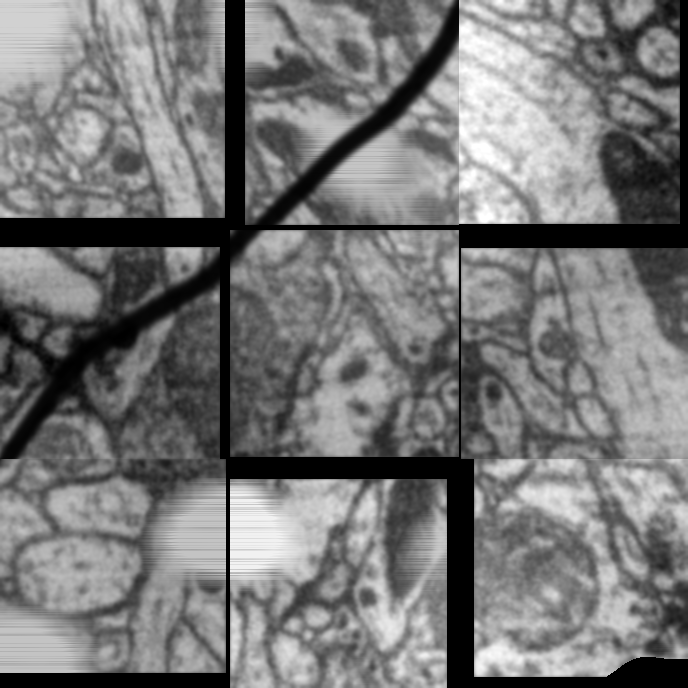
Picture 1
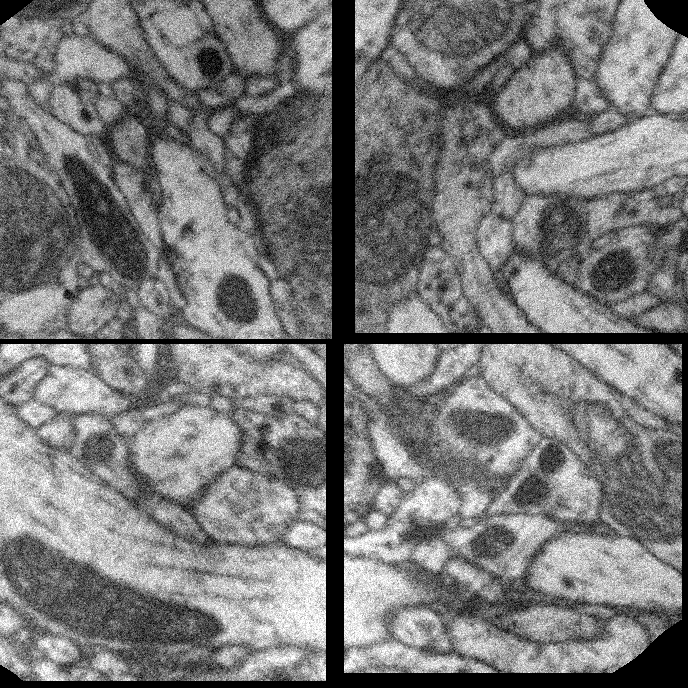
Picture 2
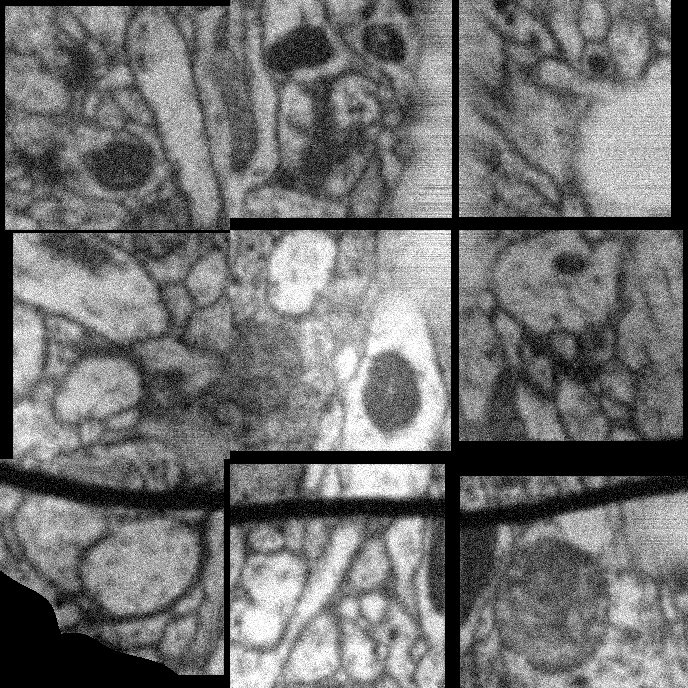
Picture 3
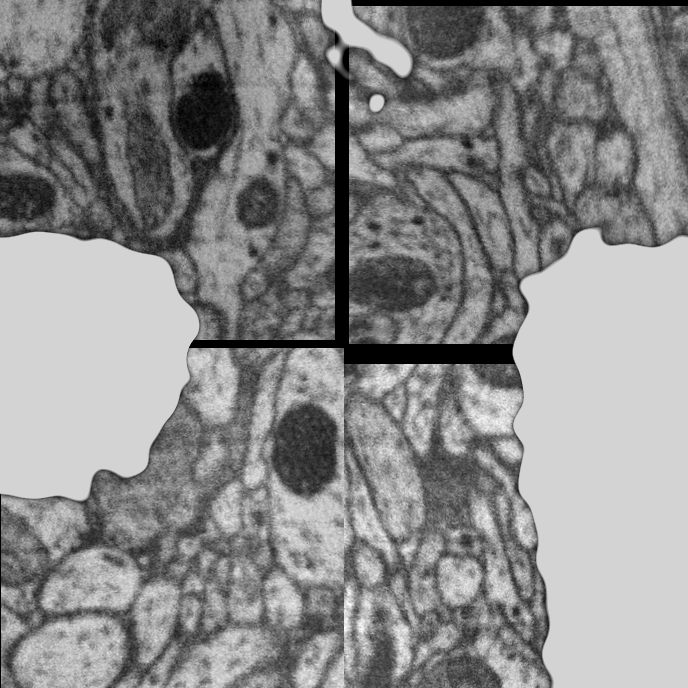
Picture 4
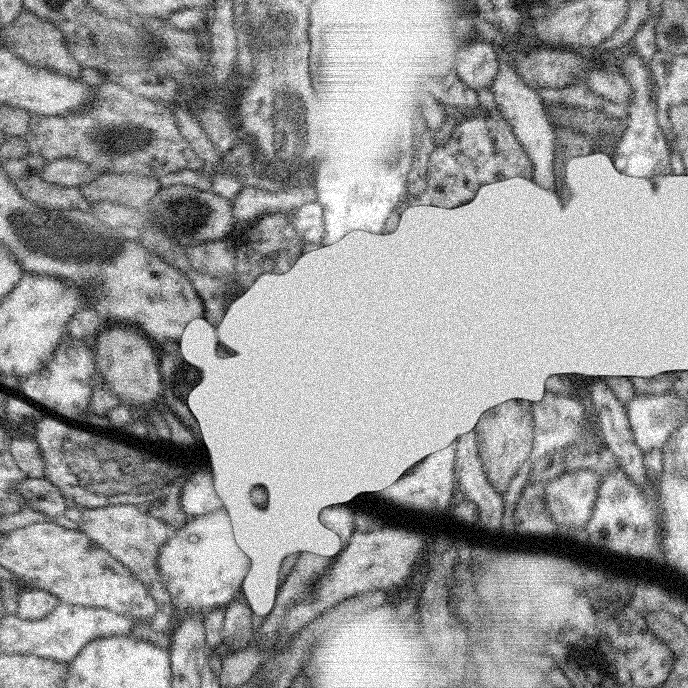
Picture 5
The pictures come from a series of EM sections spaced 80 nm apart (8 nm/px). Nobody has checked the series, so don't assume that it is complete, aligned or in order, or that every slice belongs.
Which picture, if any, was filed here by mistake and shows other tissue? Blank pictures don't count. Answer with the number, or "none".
none

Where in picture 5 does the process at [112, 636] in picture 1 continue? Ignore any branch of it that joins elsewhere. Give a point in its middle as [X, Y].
[238, 620]

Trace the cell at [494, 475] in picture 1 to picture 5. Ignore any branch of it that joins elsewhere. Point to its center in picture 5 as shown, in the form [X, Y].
[573, 499]

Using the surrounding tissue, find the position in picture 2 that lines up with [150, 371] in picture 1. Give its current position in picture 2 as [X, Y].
[426, 159]

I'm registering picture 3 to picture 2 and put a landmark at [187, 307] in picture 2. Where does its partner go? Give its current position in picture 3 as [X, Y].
[442, 433]

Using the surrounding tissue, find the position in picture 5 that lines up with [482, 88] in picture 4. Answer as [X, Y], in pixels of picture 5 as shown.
[596, 5]

